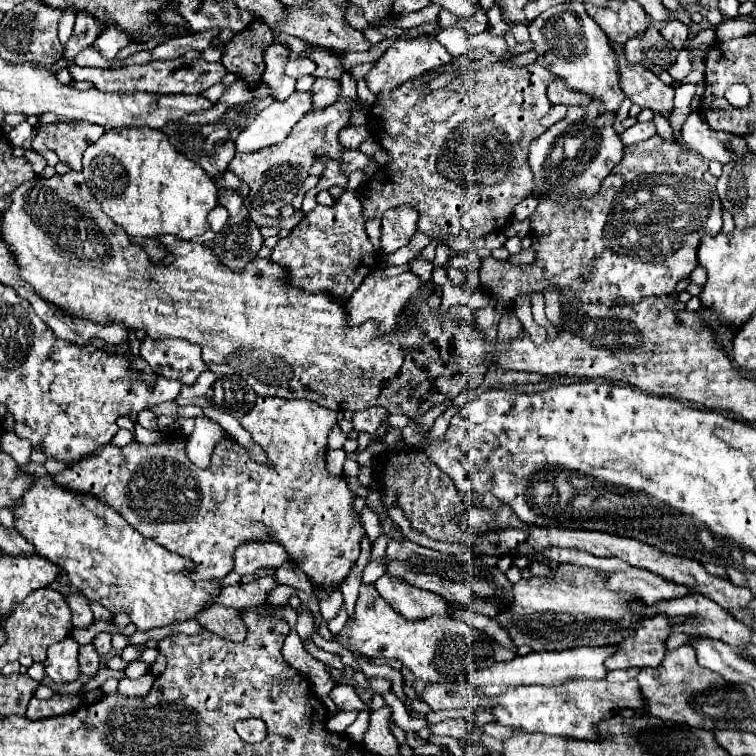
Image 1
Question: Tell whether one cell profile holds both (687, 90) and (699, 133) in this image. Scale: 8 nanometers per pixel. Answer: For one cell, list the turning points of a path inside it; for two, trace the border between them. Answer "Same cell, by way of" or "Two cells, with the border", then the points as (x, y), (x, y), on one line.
Two cells, with the border (681, 142), (680, 131), (682, 131), (682, 123), (686, 121), (686, 117), (693, 111)

